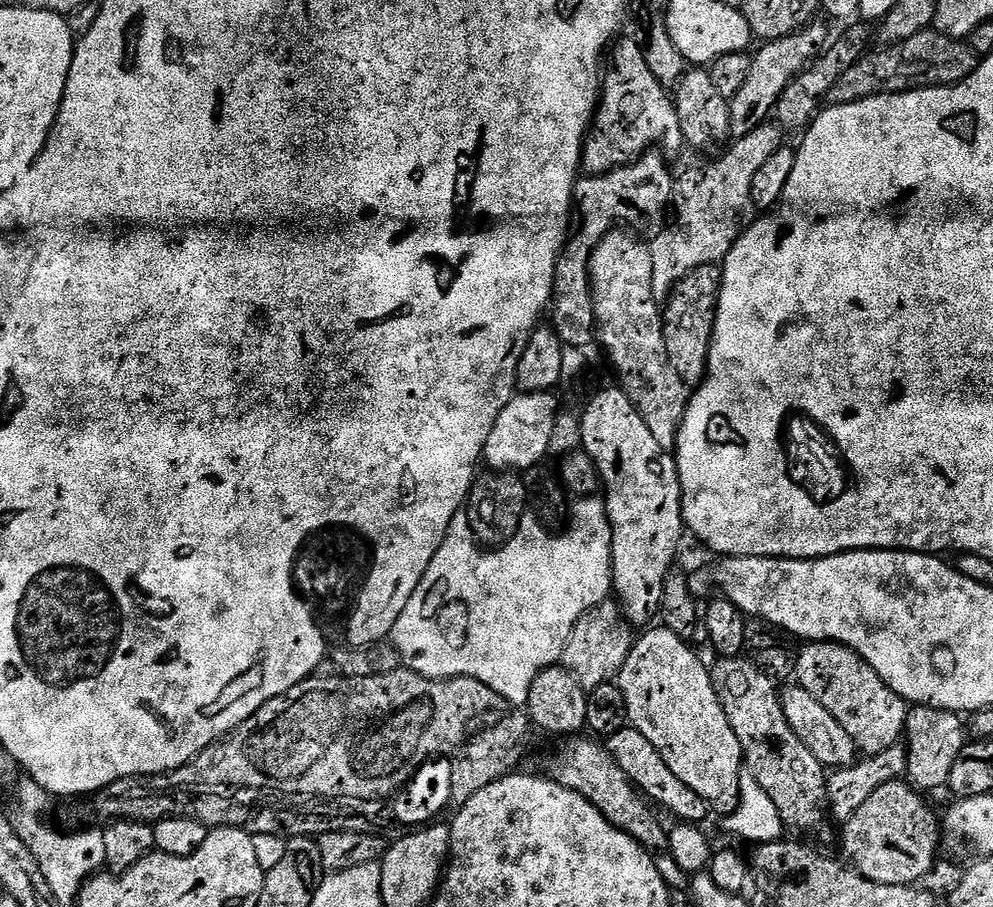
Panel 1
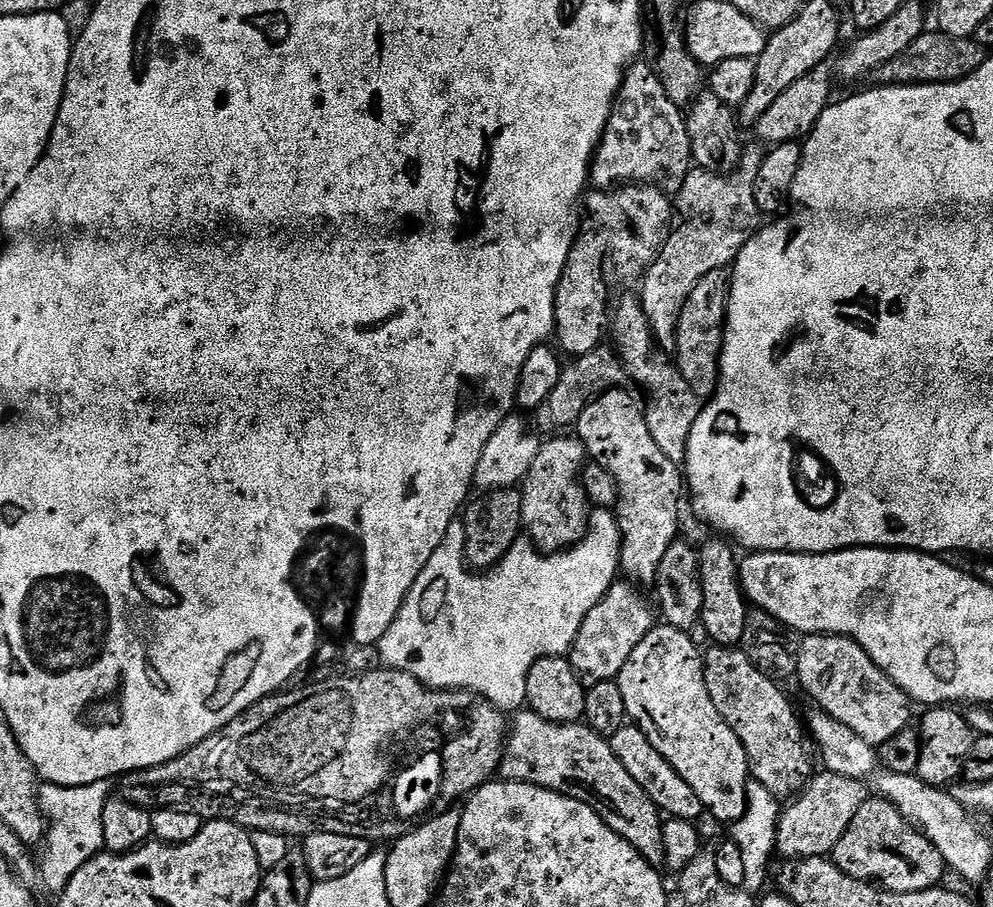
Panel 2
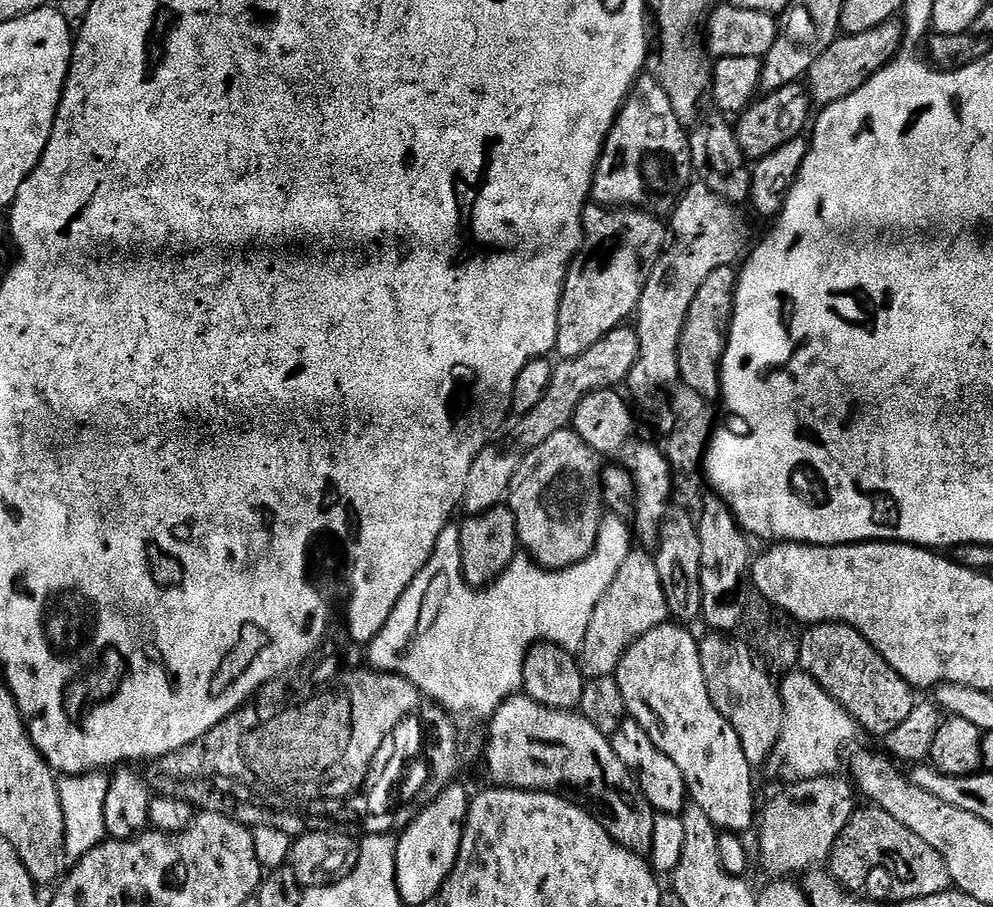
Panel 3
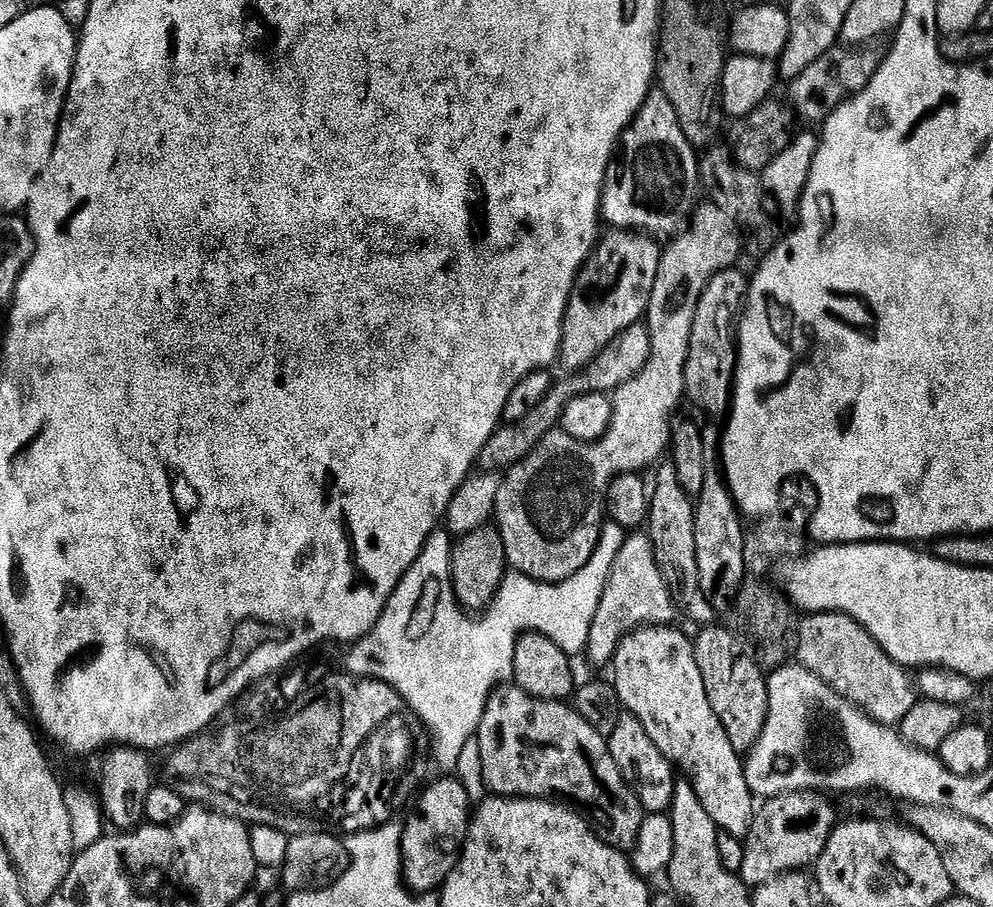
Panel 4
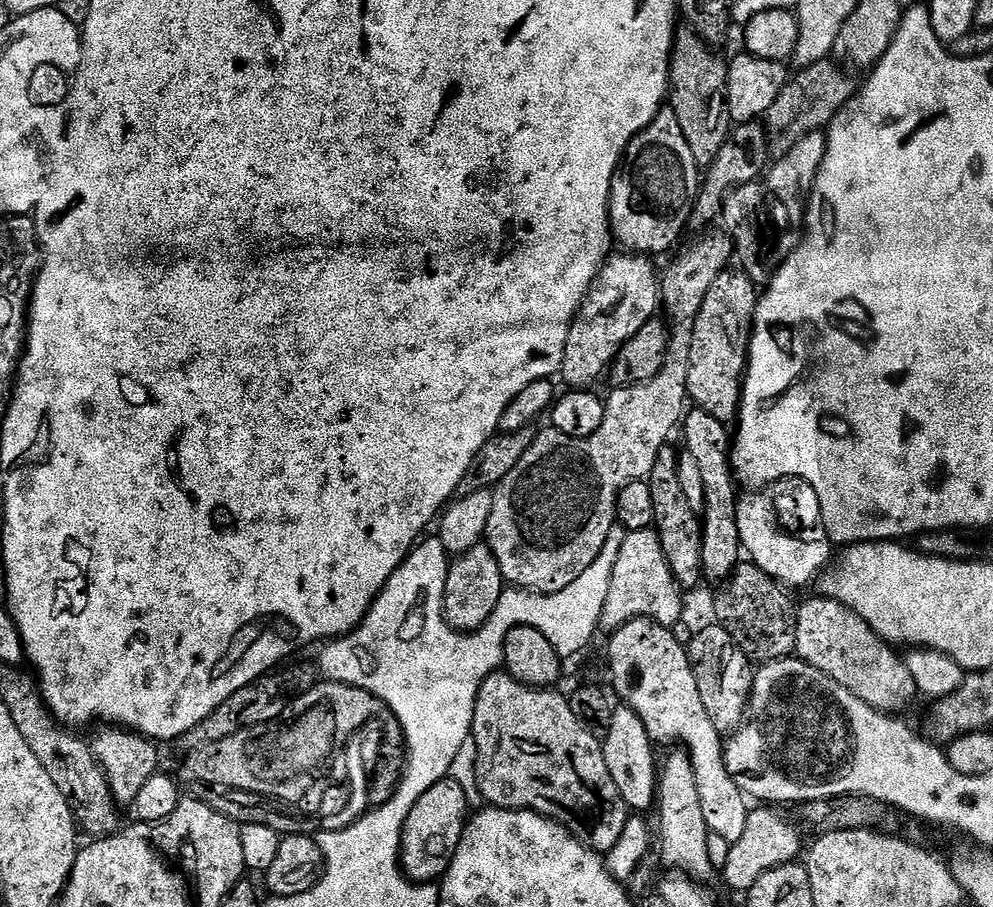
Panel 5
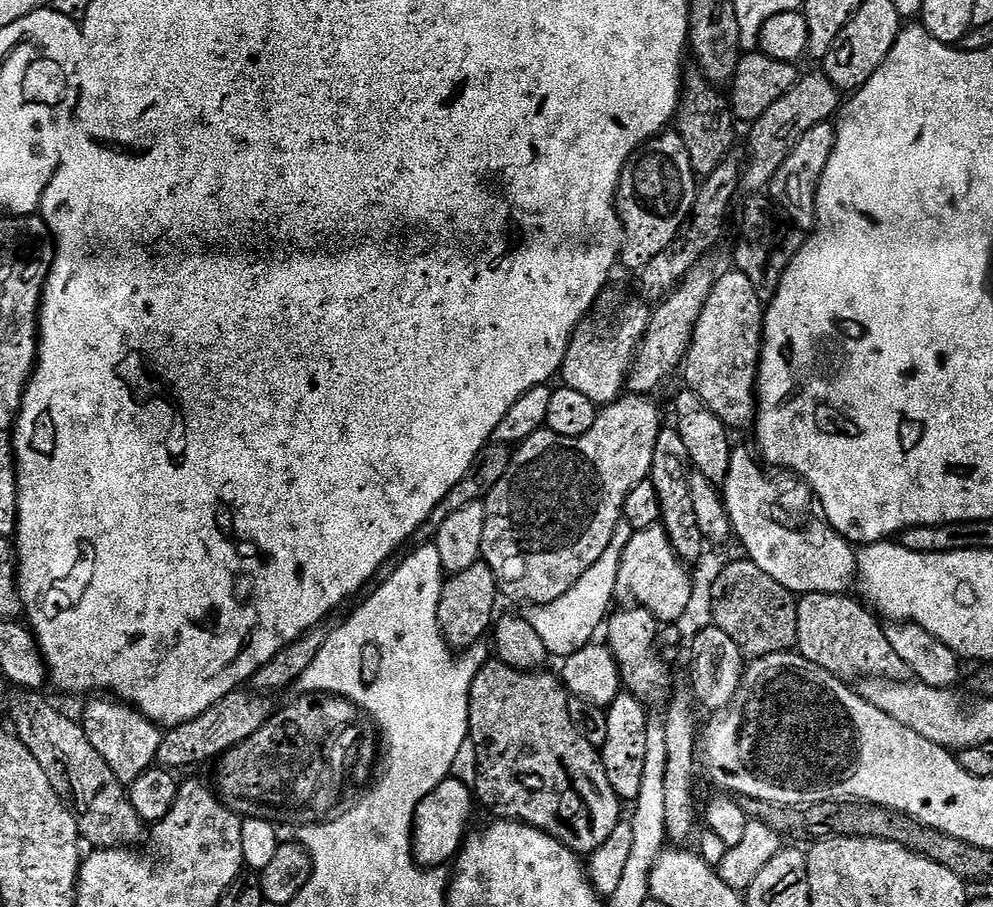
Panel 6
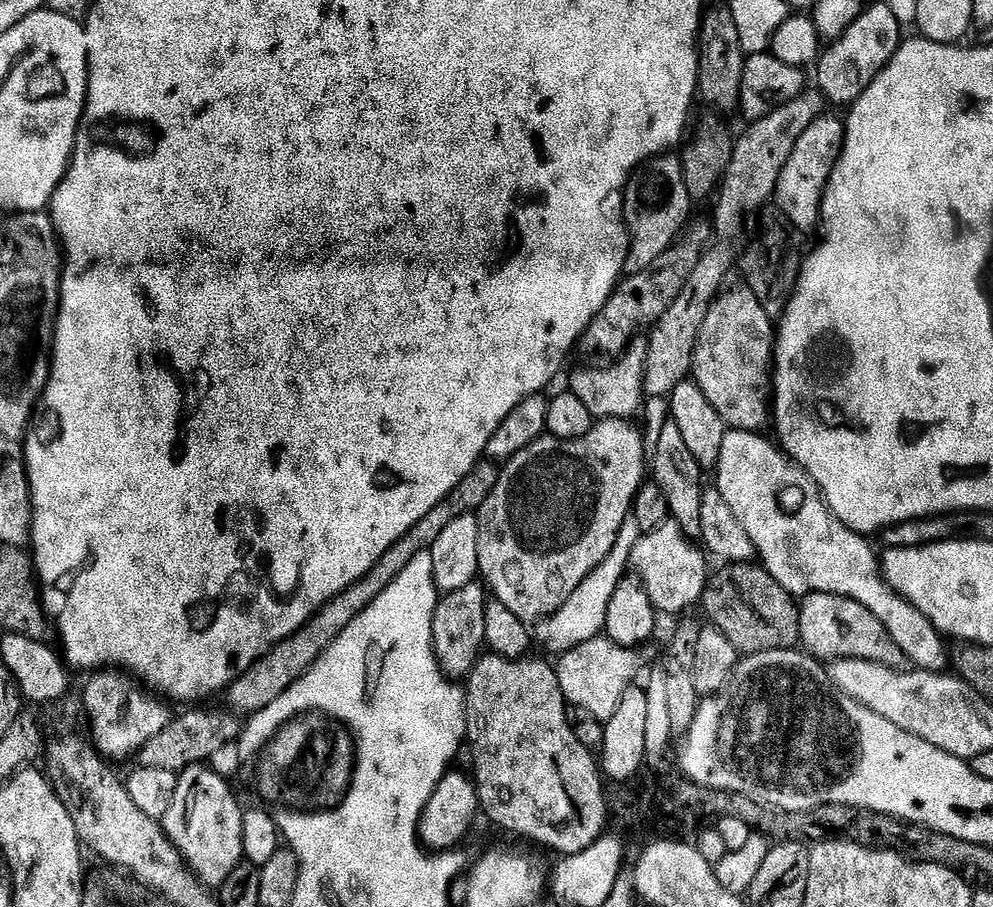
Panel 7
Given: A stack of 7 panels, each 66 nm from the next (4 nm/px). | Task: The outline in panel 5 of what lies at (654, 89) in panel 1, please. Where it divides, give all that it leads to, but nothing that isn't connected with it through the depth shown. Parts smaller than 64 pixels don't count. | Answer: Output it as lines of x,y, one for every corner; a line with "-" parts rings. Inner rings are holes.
670,106
661,108
659,114
650,122
650,126
646,126
638,135
628,143
628,148
624,152
620,164
616,168
616,173
612,179
612,189
610,190
610,202
608,203
608,214
612,221
612,234
617,245
621,244
623,251
628,254
639,254
649,258
656,258
659,252
668,252
676,244
676,239
683,234
684,228
689,227
692,211
696,205
696,195
700,192
702,183
702,172
698,165
694,162
694,154
690,154
690,145
686,142
686,134
682,134
682,126
678,126
678,114
674,114
674,110

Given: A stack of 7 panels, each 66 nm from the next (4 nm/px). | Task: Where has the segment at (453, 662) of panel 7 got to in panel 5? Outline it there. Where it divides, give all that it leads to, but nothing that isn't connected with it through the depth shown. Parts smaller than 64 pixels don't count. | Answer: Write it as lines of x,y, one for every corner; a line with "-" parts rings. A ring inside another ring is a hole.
481,542
463,556
453,559
448,566
446,590
444,591
444,617
451,628
458,632
477,632
494,614
506,585
498,566
498,558

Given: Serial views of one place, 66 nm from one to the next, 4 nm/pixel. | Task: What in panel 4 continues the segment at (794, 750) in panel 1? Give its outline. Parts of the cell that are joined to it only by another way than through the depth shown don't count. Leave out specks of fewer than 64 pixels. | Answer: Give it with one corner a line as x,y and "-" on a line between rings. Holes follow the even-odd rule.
708,626
700,632
700,637
695,637
696,661
698,670
702,670
702,682
706,686
706,698
710,698
710,706
714,714
722,722
734,750
741,754
752,751
758,742
760,731
764,728
766,714
768,713
768,681
759,664
748,655
740,639
727,627

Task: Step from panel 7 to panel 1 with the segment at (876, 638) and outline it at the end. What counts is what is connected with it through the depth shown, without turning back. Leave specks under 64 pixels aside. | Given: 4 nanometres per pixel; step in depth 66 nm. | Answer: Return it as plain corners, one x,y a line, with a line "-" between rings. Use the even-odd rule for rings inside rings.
808,642
799,649
796,657
794,673
799,687
814,694
838,722
854,738
857,749
865,757
882,754
882,750
890,750
890,746
901,743
909,703
894,694
882,678
878,678
875,670
854,650
841,644
831,642

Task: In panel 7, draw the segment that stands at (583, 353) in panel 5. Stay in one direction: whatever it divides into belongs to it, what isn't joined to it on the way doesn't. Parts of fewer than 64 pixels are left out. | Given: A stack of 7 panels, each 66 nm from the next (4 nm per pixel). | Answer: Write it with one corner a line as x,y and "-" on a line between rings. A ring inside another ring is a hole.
637,338
628,345
624,355
613,359
609,368
580,368
569,378
567,387
586,406
589,417
601,420
629,420
635,417
635,412
640,408
640,399
645,399
644,390
644,367
648,357
648,341
644,338

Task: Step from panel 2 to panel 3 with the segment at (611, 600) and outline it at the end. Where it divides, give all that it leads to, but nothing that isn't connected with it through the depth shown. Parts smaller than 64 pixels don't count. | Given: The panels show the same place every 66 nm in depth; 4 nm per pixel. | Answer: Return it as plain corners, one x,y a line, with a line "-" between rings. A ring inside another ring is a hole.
639,550
629,552
622,566
618,566
614,582
610,582
606,594
602,594
598,606
594,606
594,618
590,618
590,626
586,626
586,638
578,653
584,679
615,676
616,667
620,665
628,647
642,638
642,634
654,630
668,619
666,594
662,594
655,559

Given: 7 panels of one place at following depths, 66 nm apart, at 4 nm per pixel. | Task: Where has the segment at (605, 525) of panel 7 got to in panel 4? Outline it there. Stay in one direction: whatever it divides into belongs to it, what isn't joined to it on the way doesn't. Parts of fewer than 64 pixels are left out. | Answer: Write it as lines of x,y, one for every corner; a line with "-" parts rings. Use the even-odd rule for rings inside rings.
711,202
701,203
693,211
686,230
681,231
663,249
658,278
654,282
654,290
650,290
646,313
652,356
633,380
611,393
612,418
606,434
595,442
585,442
563,430
551,432
542,438
542,442
538,442
536,449
525,460
503,473
494,524
502,534
509,569
543,584
557,584
578,574
578,570
590,562
600,541
600,531
606,523
610,482
627,472
640,474
645,471
643,468
651,469
661,459
659,456
669,451
674,435
672,419
680,403
686,400
686,362
690,354
690,330
694,328
694,310
698,310
698,298
702,298
702,290
706,290
714,274
737,267
736,259
740,252
742,256
742,236
736,223
730,214
722,214
718,205

